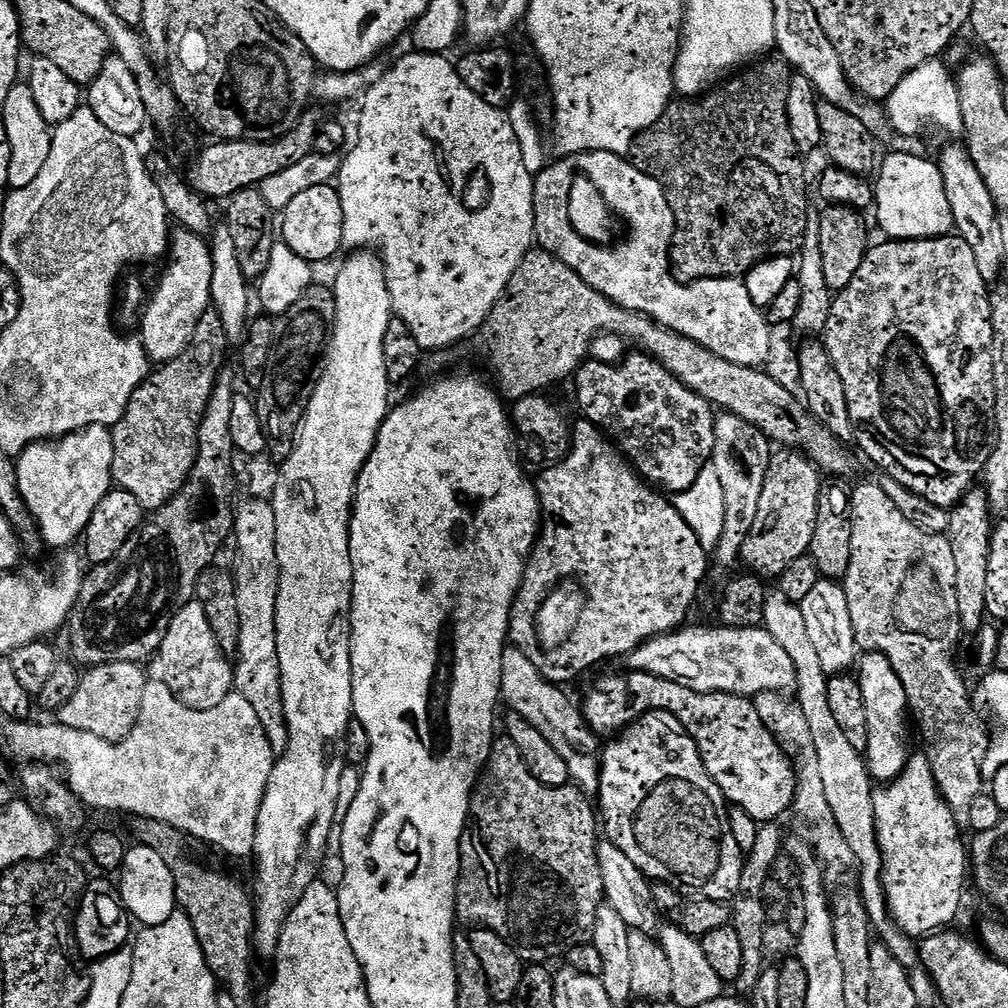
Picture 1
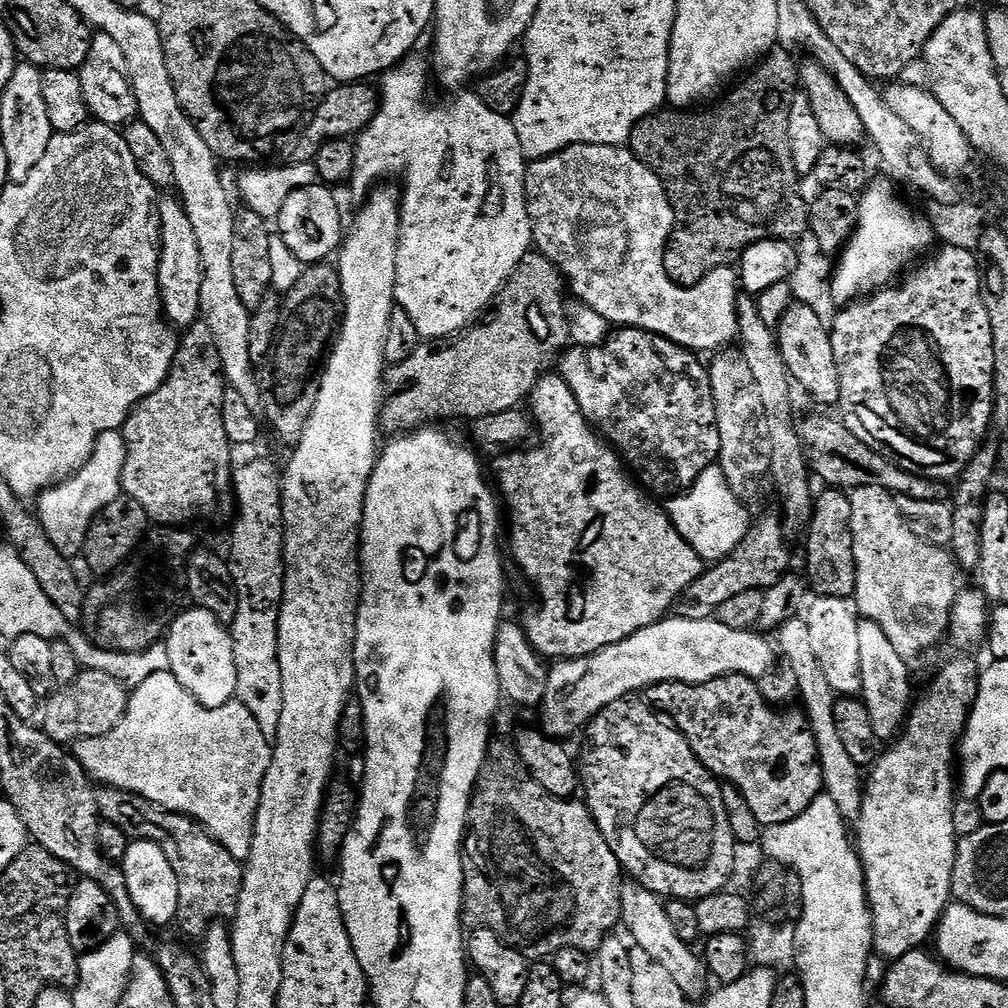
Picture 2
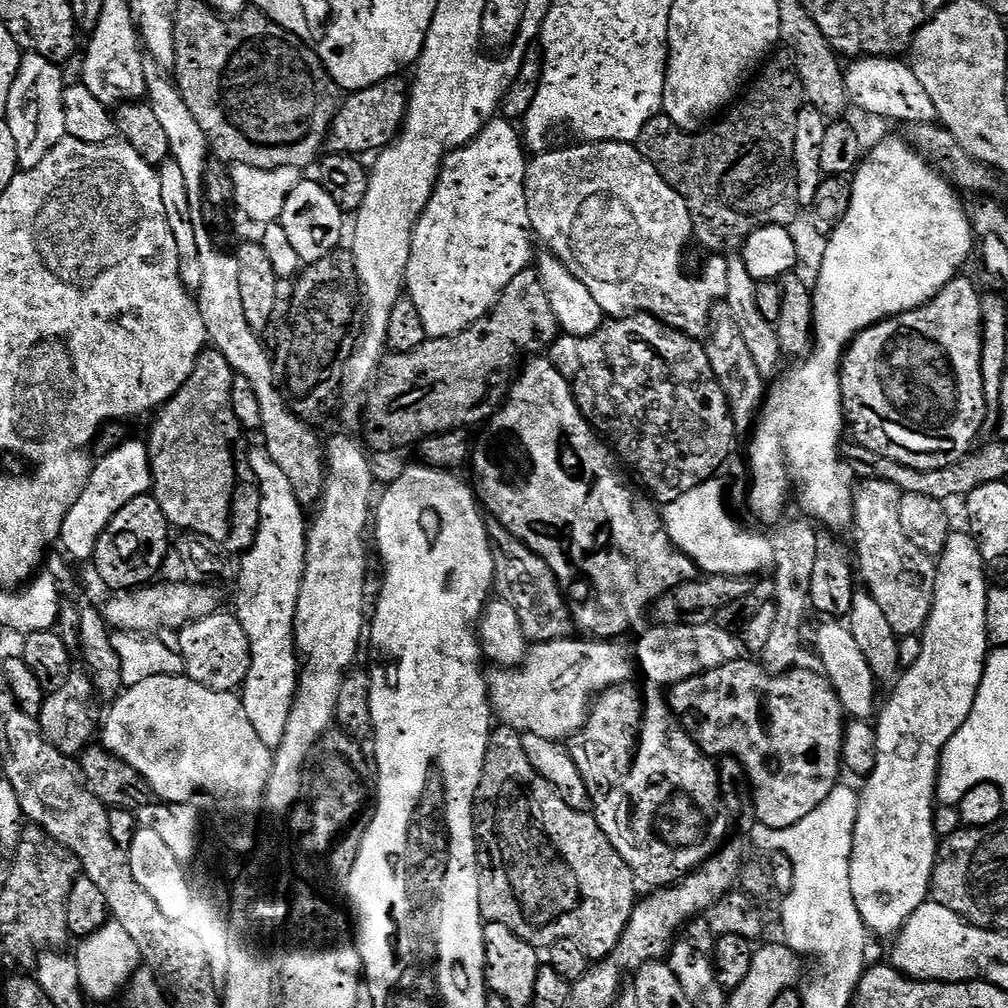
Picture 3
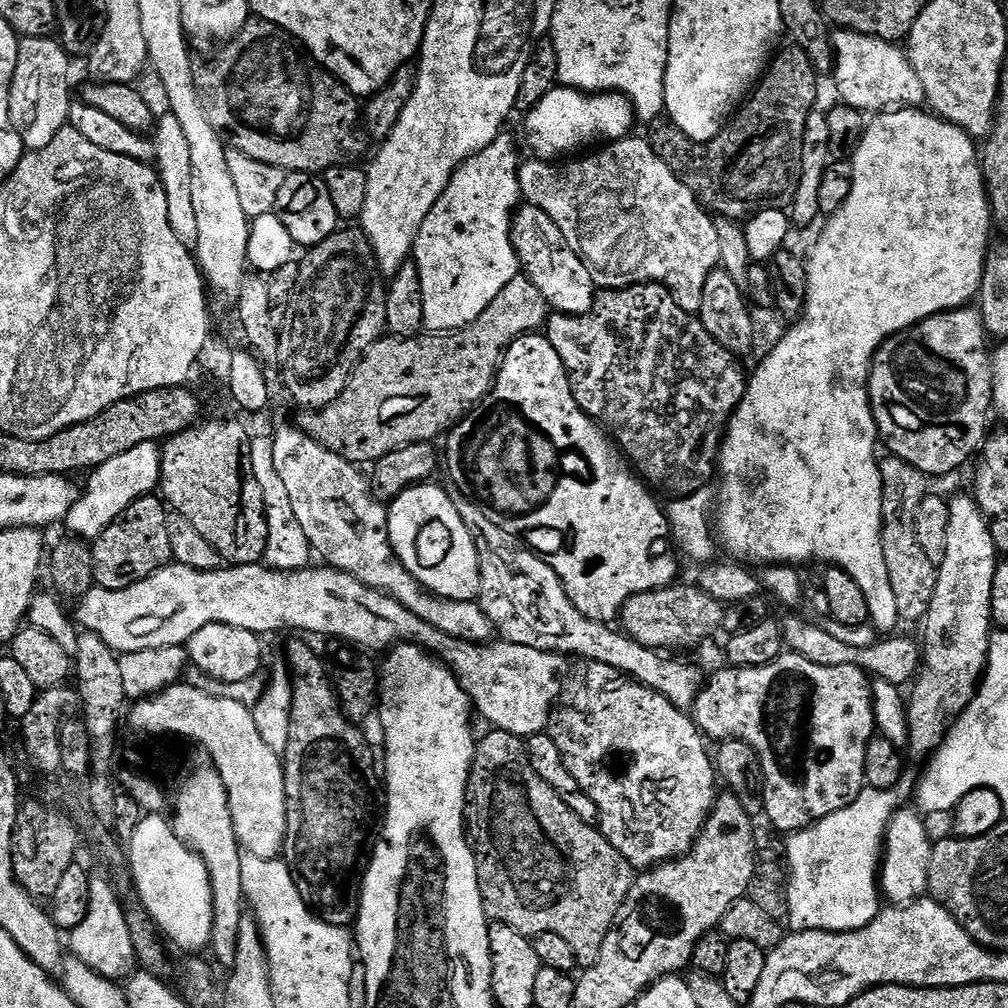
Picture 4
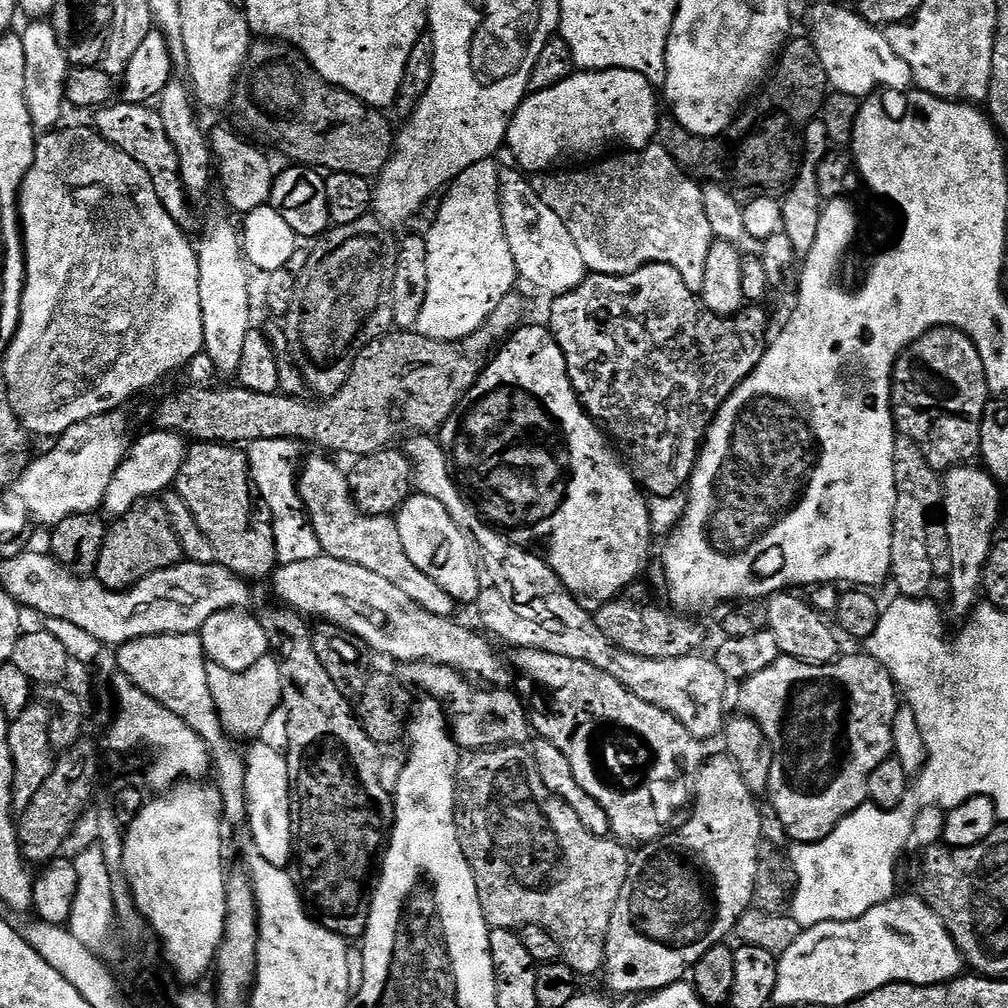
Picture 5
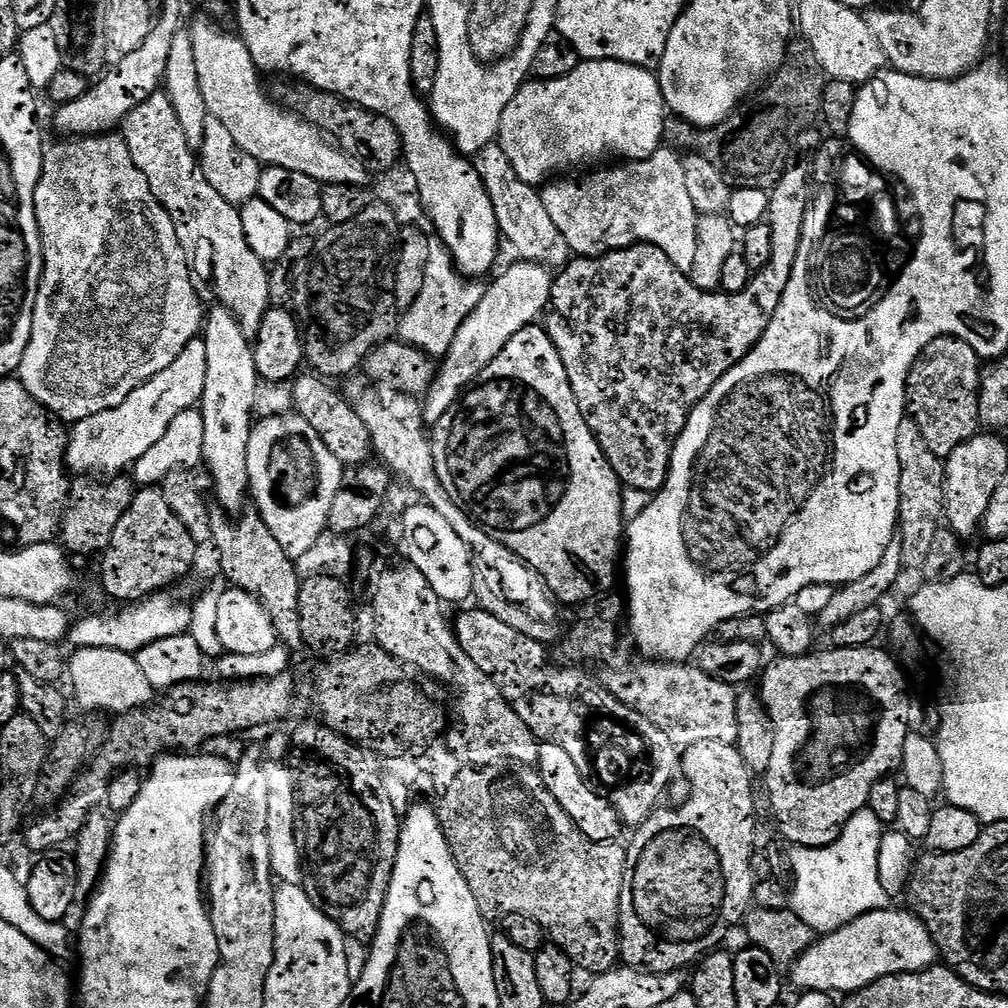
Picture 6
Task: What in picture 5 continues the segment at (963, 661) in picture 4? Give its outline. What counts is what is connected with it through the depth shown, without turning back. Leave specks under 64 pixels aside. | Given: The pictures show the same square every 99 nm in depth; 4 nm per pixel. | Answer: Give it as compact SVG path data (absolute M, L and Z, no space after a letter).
M980 466L949 468L943 473L942 483L942 522L946 526L946 534L950 534L950 574L946 578L946 584L952 591L953 610L968 614L975 609L981 595L986 558L997 535L995 532L996 523L1000 520L1001 485Z

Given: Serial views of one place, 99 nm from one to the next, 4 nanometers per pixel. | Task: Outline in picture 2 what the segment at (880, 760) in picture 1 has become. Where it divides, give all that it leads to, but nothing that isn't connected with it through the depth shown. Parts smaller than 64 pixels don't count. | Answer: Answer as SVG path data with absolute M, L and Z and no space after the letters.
M864 620L861 623L858 630L858 647L862 657L862 699L866 710L870 710L870 726L874 726L877 741L891 741L903 729L914 700L912 676L908 673L909 661L900 657L898 650L894 648L894 642L886 638L886 634L873 620Z

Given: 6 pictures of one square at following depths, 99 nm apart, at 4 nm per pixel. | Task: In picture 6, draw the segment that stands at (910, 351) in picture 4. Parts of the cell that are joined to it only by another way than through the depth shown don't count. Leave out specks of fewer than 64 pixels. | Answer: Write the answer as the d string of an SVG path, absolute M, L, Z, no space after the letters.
M940 336L930 342L908 371L906 385L906 412L922 430L926 446L934 454L946 458L962 446L980 428L978 394L980 393L980 355L957 336Z

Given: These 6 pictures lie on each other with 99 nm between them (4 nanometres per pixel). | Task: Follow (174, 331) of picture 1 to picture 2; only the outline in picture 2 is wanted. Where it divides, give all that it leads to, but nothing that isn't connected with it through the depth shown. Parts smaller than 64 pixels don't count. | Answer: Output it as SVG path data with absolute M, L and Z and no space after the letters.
M175 195L160 200L160 297L164 301L164 315L173 325L191 326L201 319L200 295L202 294L202 278L204 262L198 248L198 238L194 236L194 226L190 226L190 218L184 205Z

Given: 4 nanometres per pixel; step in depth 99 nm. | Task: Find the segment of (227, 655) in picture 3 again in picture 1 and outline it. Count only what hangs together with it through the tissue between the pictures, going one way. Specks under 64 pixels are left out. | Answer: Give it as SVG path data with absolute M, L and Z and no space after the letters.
M195 602L179 605L168 625L150 672L161 680L186 706L194 710L214 710L234 690L234 664L218 646L214 630L206 619L206 610Z

